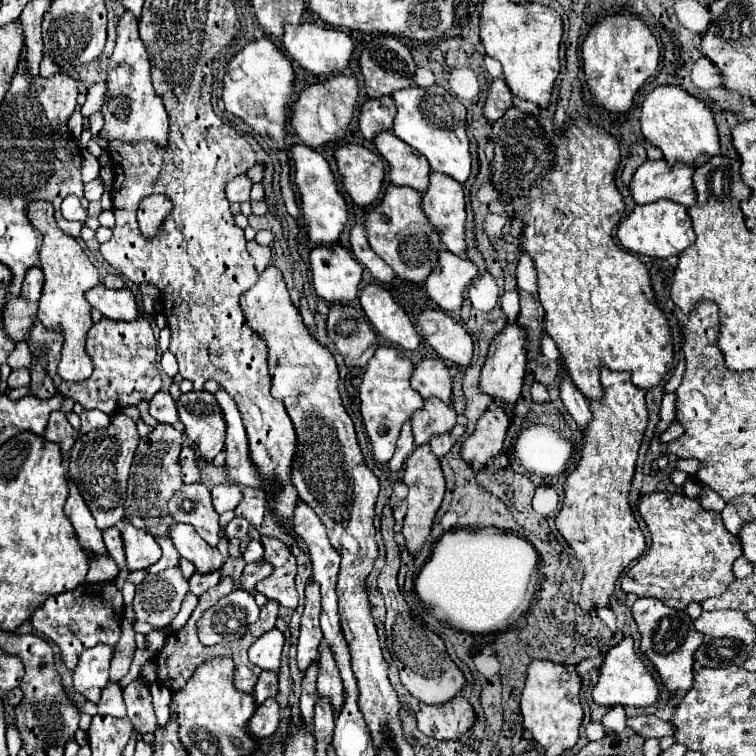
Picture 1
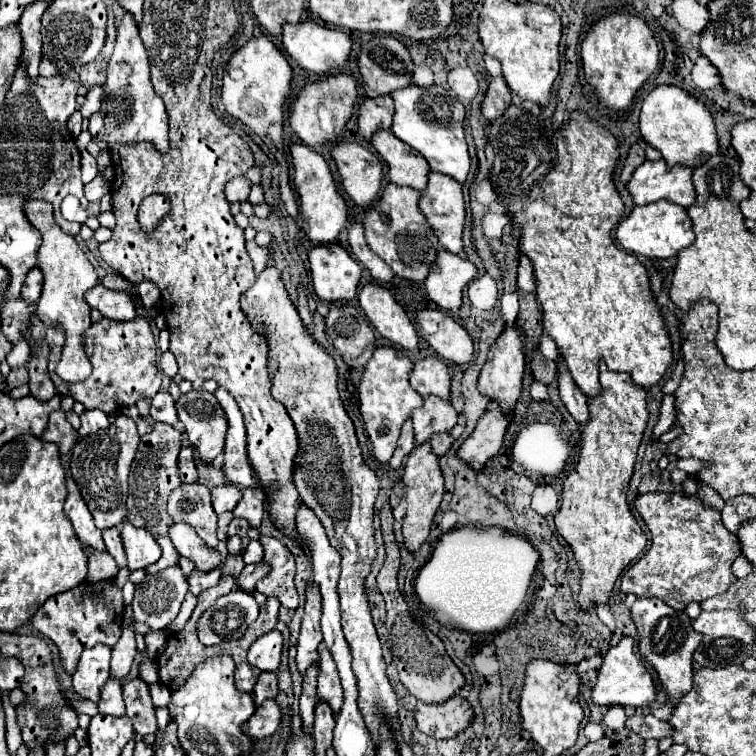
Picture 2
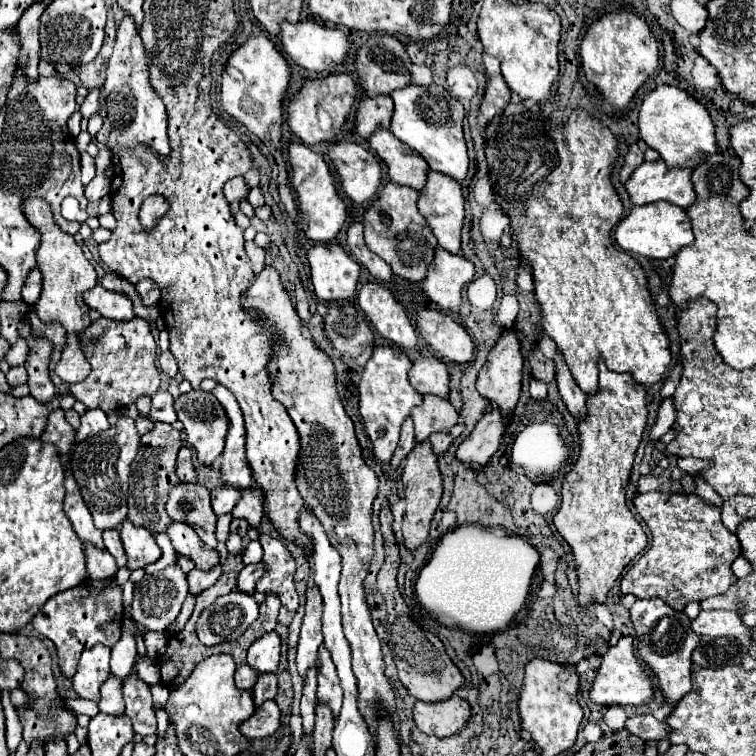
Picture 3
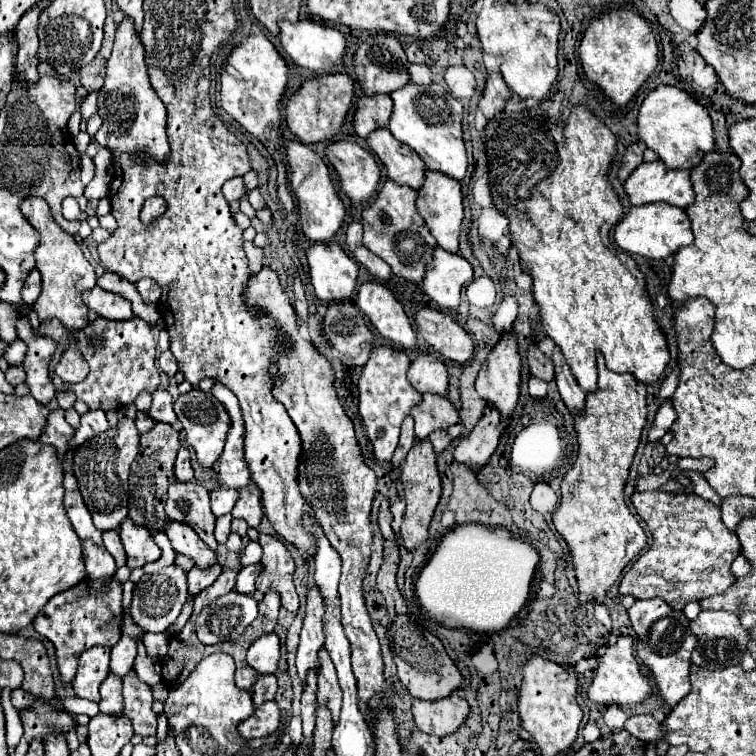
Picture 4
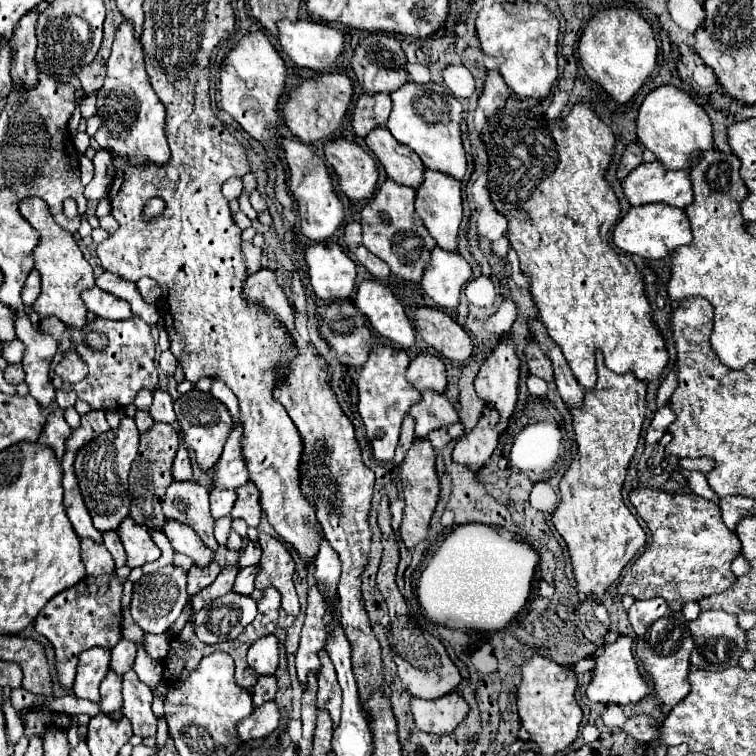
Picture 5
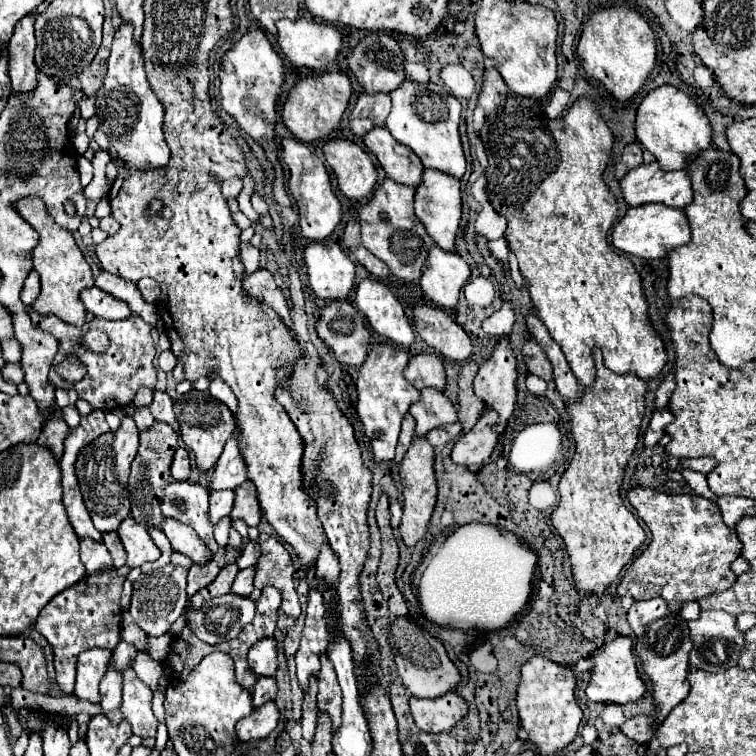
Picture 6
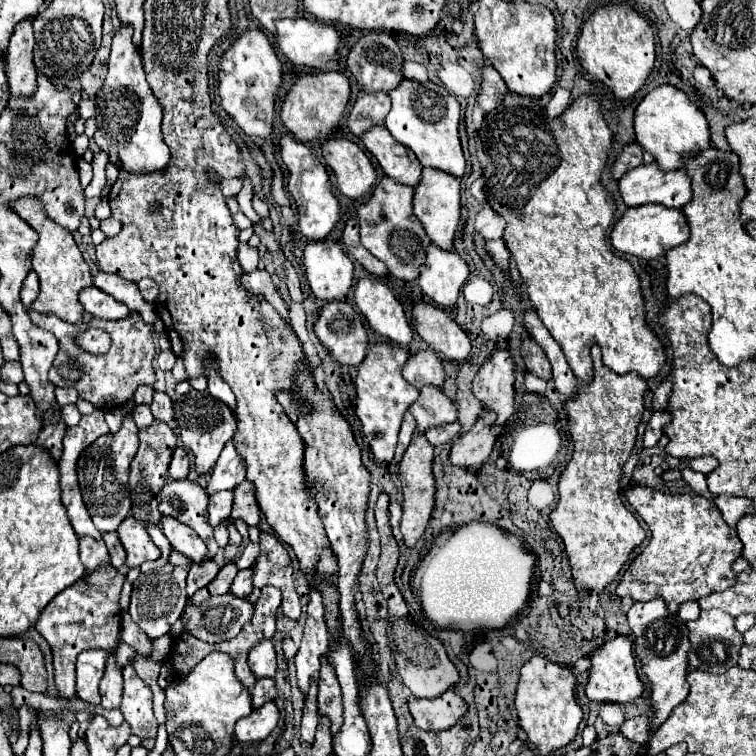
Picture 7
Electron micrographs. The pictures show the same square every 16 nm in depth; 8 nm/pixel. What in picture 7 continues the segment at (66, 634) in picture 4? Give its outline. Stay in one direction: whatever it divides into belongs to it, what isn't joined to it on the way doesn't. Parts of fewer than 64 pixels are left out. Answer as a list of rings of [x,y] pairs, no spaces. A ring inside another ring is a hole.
[[[98,568],[92,574],[86,574],[82,580],[72,584],[60,592],[40,614],[36,622],[36,630],[46,638],[54,654],[54,674],[60,696],[72,698],[74,690],[74,672],[76,672],[76,656],[90,648],[112,650],[120,642],[120,592],[124,578],[116,572],[116,568]]]

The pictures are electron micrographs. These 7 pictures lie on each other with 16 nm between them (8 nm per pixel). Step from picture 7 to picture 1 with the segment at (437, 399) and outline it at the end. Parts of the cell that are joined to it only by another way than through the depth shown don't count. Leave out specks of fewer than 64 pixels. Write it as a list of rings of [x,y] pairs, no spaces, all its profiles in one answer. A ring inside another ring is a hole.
[[[428,398],[424,400],[422,410],[416,412],[416,416],[412,418],[414,444],[422,446],[430,442],[430,438],[454,428],[454,424],[456,424],[456,412],[452,410],[452,406],[436,398]]]

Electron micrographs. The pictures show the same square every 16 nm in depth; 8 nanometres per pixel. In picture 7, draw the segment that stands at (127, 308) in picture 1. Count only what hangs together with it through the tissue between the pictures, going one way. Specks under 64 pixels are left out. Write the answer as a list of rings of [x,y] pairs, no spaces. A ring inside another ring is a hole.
[[[96,286],[84,288],[84,292],[80,292],[80,302],[86,308],[86,312],[104,320],[122,320],[130,314],[130,308],[124,302],[114,300]]]

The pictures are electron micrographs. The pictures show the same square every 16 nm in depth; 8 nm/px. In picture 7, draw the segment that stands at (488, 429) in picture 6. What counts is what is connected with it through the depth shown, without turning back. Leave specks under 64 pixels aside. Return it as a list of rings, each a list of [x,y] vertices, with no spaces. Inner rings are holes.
[[[482,410],[476,426],[472,426],[470,432],[462,434],[462,438],[454,442],[450,450],[452,464],[464,466],[470,472],[478,472],[492,454],[492,448],[496,444],[496,434],[492,432],[494,422],[496,422],[496,412]]]

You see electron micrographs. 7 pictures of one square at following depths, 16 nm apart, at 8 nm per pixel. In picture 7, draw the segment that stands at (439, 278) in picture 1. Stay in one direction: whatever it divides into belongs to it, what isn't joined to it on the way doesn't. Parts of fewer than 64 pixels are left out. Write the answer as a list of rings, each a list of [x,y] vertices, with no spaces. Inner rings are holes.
[[[432,246],[428,248],[424,268],[420,268],[418,284],[422,292],[434,300],[434,304],[454,308],[460,288],[466,284],[468,276],[470,268],[456,252],[446,252],[438,246]]]

